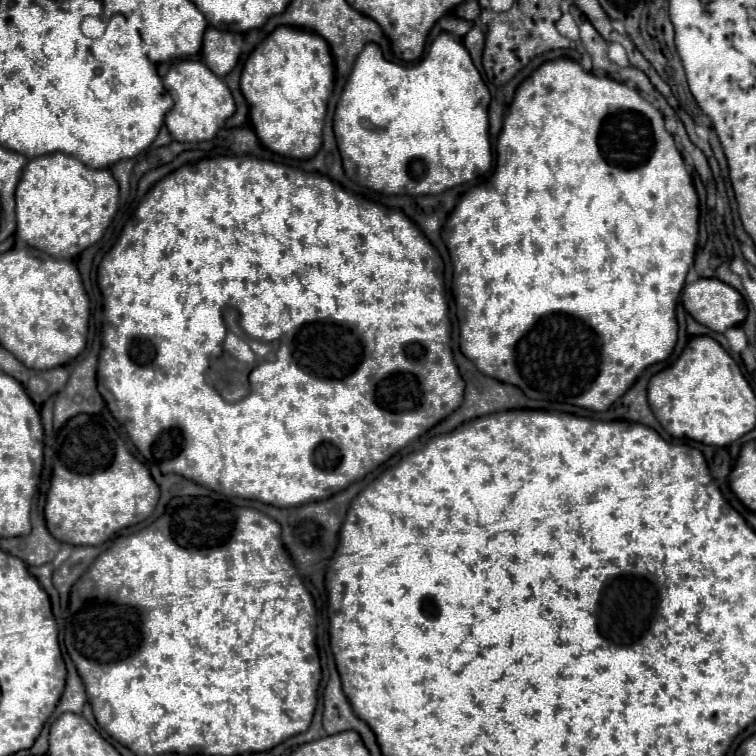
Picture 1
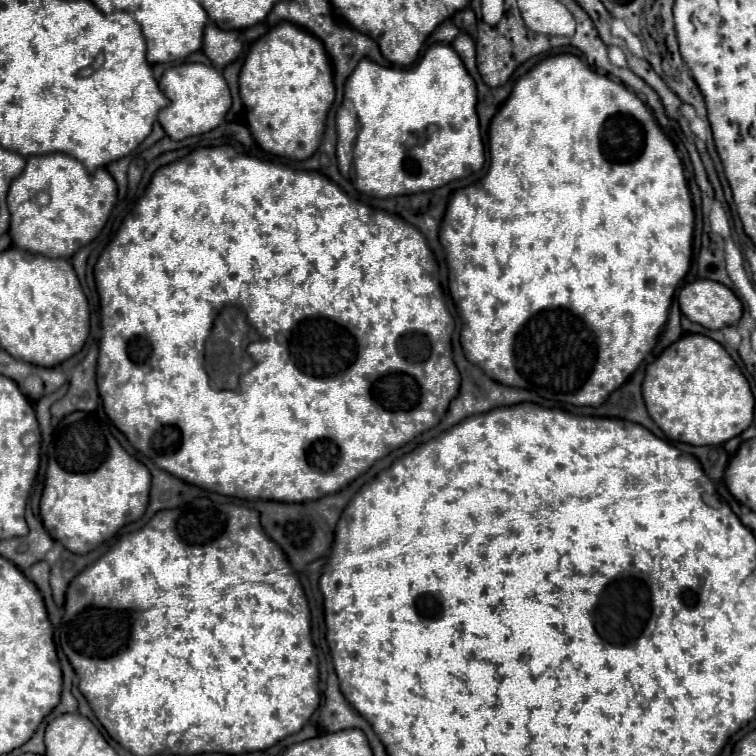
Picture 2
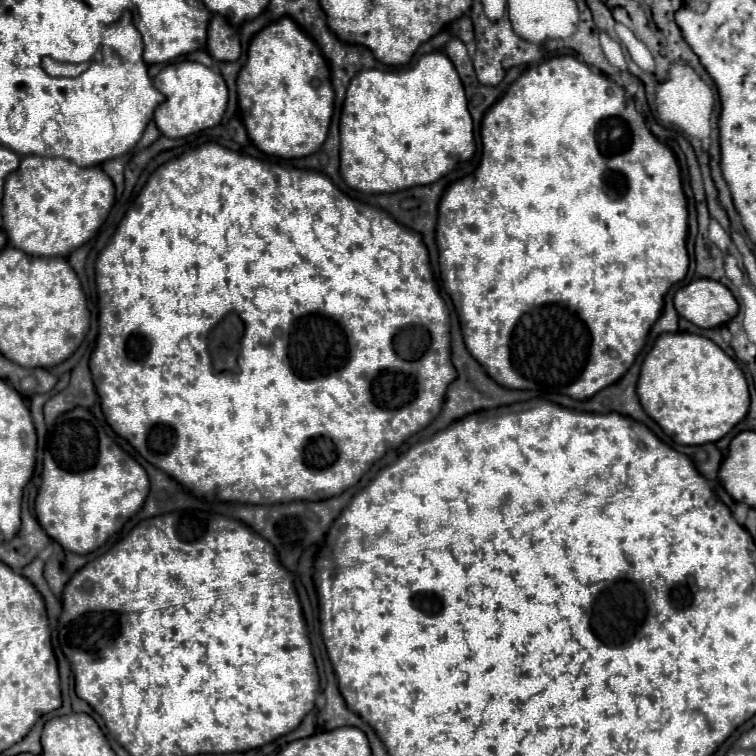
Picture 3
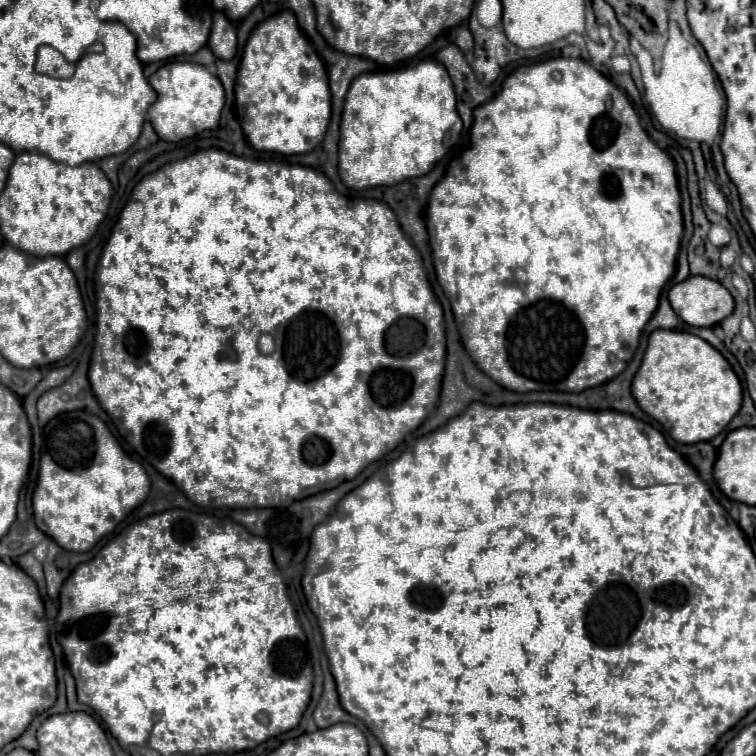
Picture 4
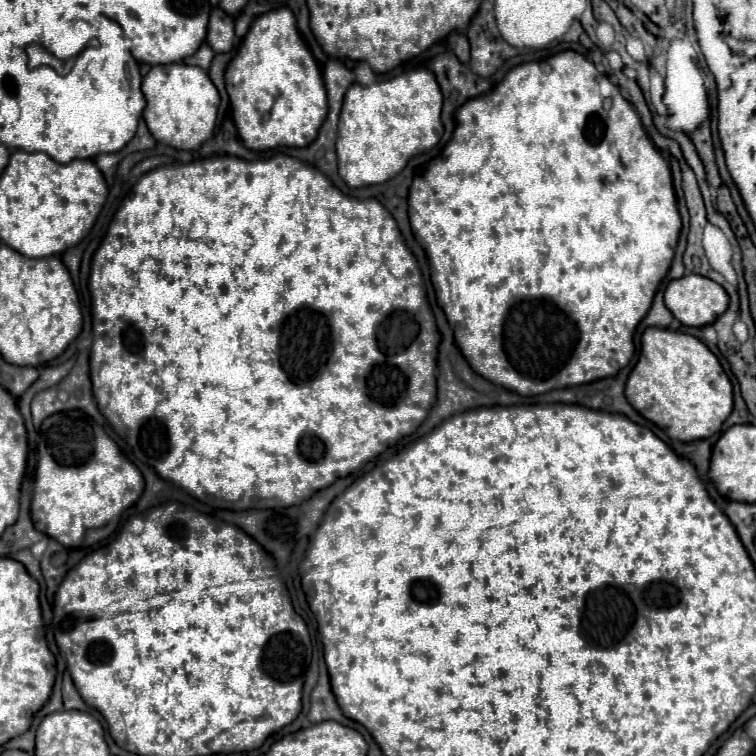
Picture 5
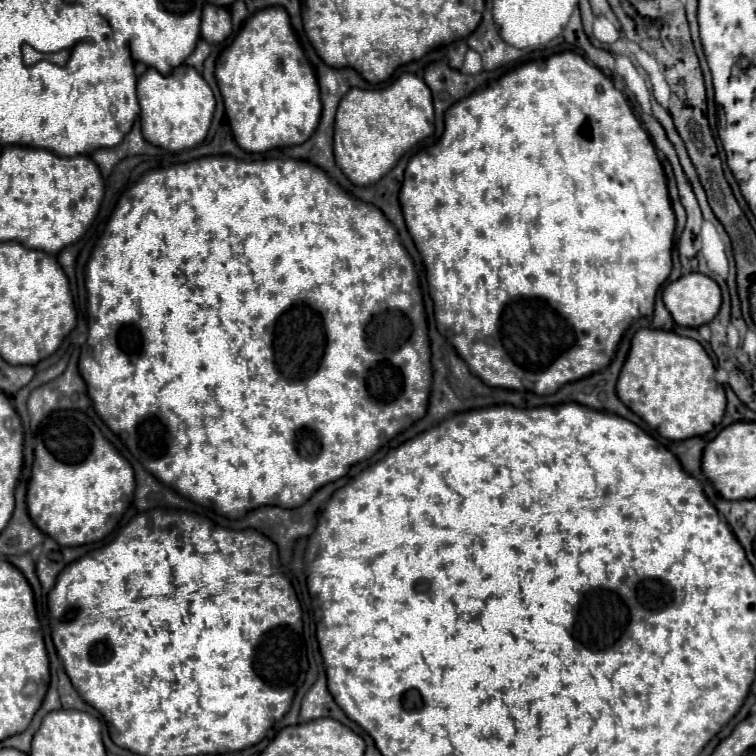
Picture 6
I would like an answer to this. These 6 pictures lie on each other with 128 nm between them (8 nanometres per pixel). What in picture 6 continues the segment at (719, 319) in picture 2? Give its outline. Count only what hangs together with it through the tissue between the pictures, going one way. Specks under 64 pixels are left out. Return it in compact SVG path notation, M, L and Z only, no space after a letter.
M700 272L686 274L670 282L664 288L662 298L674 322L690 328L708 324L722 304L720 286Z

